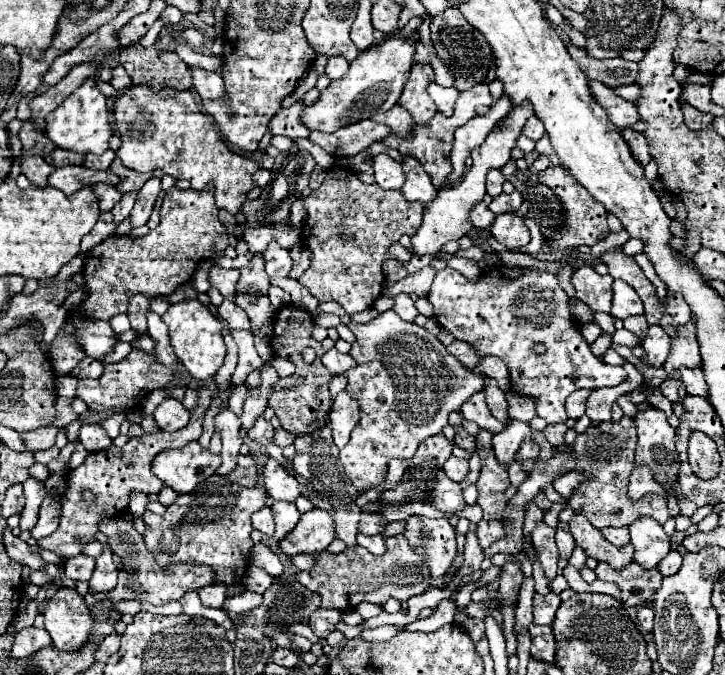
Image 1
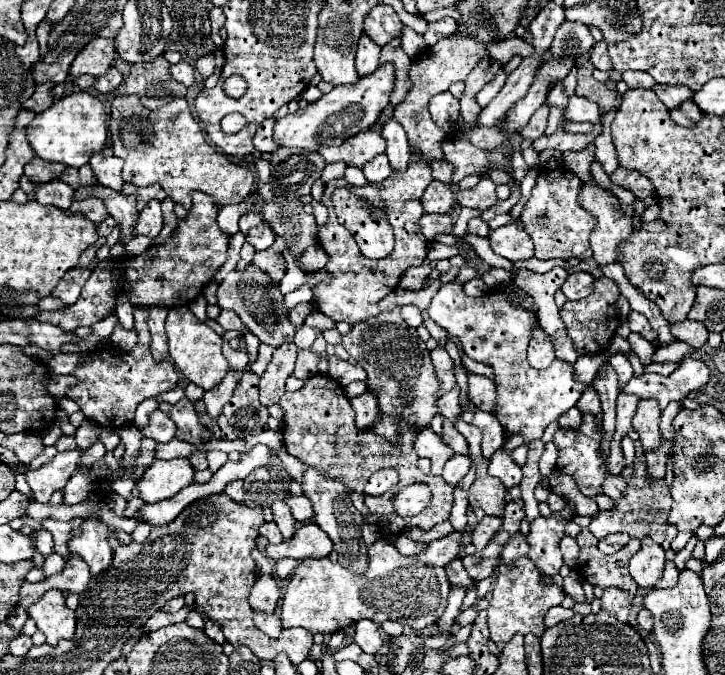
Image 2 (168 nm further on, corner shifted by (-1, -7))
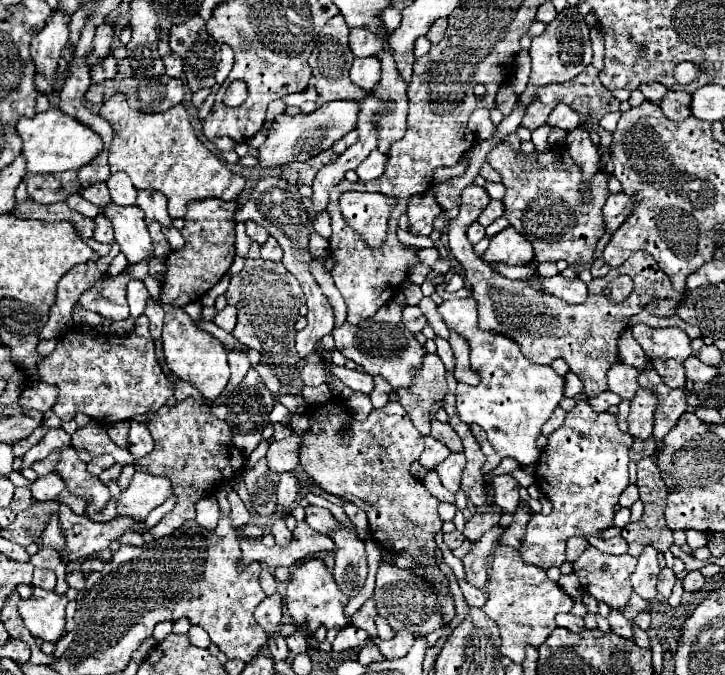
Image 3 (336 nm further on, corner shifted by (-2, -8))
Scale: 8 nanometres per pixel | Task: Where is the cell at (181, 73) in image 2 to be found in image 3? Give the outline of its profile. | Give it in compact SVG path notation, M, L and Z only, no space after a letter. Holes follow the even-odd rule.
M168 53L162 57L164 67L166 67L166 75L170 77L180 77L182 75L182 59L176 53Z

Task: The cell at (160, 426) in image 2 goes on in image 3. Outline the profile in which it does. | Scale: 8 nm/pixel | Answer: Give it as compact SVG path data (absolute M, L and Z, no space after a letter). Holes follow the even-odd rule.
M130 423L128 451L134 455L134 459L148 455L152 449L154 449L154 441L152 441L152 435L146 429L146 425L144 423Z

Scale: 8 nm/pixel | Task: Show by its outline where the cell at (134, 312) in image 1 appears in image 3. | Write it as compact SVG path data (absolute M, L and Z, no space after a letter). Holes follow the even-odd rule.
M148 263L130 265L122 275L114 279L100 279L92 289L84 291L80 297L80 305L88 311L94 311L112 321L128 319L128 303L126 303L126 285L130 279L144 279L148 275Z

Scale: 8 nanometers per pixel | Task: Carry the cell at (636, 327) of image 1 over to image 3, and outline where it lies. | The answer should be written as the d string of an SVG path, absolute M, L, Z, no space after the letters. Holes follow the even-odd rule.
M652 365L644 373L640 373L638 383L640 387L650 389L658 399L658 405L654 411L654 437L662 445L664 435L676 425L680 415L686 411L686 395L674 389L668 389L660 381L660 375L652 369Z

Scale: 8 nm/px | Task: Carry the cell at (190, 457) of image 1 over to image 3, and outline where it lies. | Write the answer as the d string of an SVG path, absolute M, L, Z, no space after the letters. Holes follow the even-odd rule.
M134 473L128 489L124 489L116 501L116 513L118 517L130 517L138 523L144 523L148 513L162 505L170 495L172 485L168 477Z

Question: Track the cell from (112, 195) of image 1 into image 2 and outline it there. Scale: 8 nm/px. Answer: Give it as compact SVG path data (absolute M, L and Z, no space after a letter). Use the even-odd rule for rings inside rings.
M85 198L85 200L77 200L75 202L75 212L83 212L89 220L93 220L95 224L101 224L109 214L107 214L107 206L103 206L103 202L99 198Z

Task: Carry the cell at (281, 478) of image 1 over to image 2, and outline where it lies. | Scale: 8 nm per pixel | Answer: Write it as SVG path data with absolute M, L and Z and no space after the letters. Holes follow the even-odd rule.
M287 492L283 496L283 500L287 502L287 506L291 508L291 514L295 520L299 522L305 522L307 518L313 518L313 506L311 506L311 500L307 500L303 494L301 496L295 496L291 492Z

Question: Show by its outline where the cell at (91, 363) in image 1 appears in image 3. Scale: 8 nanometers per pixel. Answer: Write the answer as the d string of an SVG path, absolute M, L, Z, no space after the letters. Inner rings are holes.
M36 381L36 383L30 383L30 385L24 387L20 403L22 403L24 411L36 409L40 413L46 413L48 409L52 409L52 405L56 401L56 395L58 395L58 389L54 385Z

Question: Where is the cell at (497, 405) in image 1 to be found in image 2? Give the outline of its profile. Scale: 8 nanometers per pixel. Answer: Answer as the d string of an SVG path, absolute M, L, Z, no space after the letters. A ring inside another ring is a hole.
M469 376L469 398L483 412L493 412L495 406L495 384L485 376Z

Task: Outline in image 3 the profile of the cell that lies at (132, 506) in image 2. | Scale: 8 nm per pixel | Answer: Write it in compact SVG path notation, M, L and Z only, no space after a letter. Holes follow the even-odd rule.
M110 499L106 508L97 514L94 514L90 519L94 522L107 522L116 517L116 501Z

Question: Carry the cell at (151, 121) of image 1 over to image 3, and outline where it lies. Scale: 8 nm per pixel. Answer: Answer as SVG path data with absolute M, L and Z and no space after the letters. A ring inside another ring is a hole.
M114 93L102 107L104 117L114 131L110 145L110 171L126 173L136 189L158 191L168 199L168 213L172 219L186 215L186 203L198 199L236 199L246 179L226 169L222 159L216 159L194 135L184 105L176 105L166 113L142 113L128 107L122 93Z

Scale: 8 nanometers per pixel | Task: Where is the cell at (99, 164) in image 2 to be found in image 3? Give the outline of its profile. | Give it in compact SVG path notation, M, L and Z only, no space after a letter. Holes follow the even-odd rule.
M114 173L108 181L106 181L108 189L110 189L110 197L112 203L116 205L136 205L136 187L132 185L132 181L128 179L128 175L124 173Z

